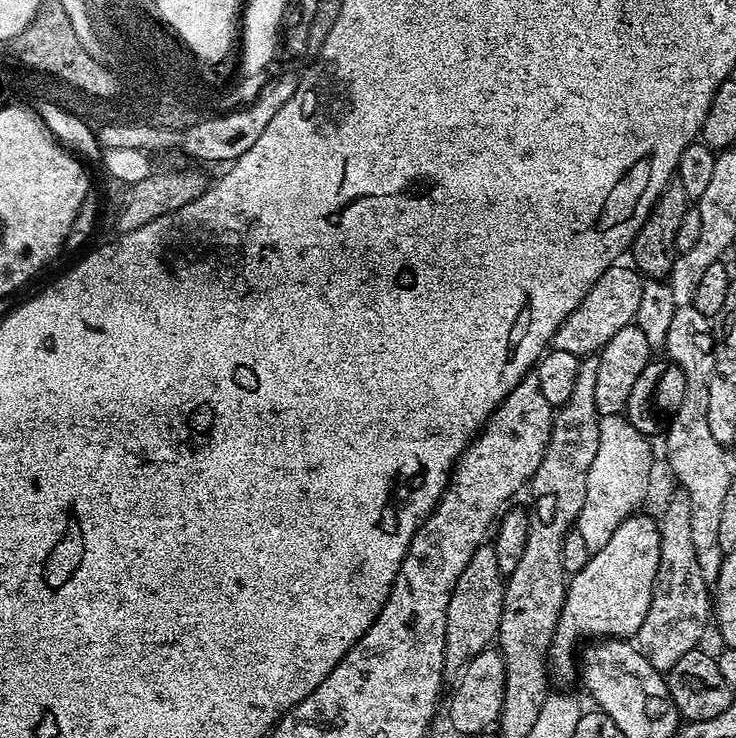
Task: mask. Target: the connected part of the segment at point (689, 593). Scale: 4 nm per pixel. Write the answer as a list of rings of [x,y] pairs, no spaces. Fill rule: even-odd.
[[[684,498],[672,500],[664,508],[664,513],[658,516],[660,526],[660,561],[658,562],[658,574],[654,582],[654,590],[650,598],[650,610],[646,610],[646,618],[642,626],[636,631],[634,643],[639,648],[642,658],[654,666],[654,670],[668,673],[679,662],[682,654],[690,654],[690,650],[701,647],[700,639],[704,636],[708,624],[710,628],[710,613],[714,604],[710,599],[710,585],[702,578],[698,568],[697,555],[694,550],[693,531],[690,524],[691,506]]]

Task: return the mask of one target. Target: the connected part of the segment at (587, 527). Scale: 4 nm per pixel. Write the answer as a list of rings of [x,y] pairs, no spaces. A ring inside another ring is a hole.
[[[627,415],[601,416],[598,426],[598,454],[594,454],[594,462],[590,465],[590,474],[586,474],[586,502],[582,502],[582,510],[578,514],[574,531],[586,538],[586,546],[598,549],[606,546],[614,535],[614,530],[622,526],[629,516],[641,511],[640,503],[648,496],[648,487],[652,484],[652,448],[649,437],[629,422]]]

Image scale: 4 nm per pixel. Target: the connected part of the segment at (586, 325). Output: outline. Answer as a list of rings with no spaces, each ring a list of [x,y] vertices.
[[[613,264],[604,271],[602,278],[598,278],[598,282],[592,284],[586,298],[582,298],[578,307],[564,319],[562,326],[558,326],[551,342],[552,348],[566,350],[581,358],[599,354],[606,342],[610,342],[610,338],[618,334],[618,330],[635,321],[645,281],[635,267],[625,264]]]

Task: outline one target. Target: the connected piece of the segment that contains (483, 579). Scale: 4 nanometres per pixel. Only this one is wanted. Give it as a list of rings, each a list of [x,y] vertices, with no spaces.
[[[485,542],[466,562],[466,570],[458,574],[454,590],[450,594],[450,606],[446,610],[446,650],[444,651],[444,674],[448,678],[459,677],[464,667],[482,650],[497,639],[504,605],[506,577],[498,570],[498,554],[493,545]]]

